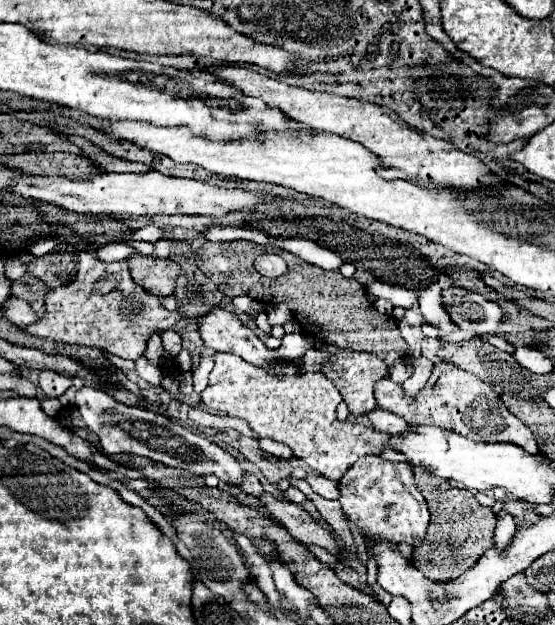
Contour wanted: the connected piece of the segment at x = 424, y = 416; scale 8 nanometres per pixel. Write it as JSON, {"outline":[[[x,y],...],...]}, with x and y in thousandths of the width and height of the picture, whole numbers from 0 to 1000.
{"outline":[[[791,579],[780,589],[777,608],[755,627],[748,640],[726,637],[726,621],[708,614],[701,605],[690,605],[676,614],[676,640],[679,650],[723,666],[737,682],[791,682],[802,688],[820,688],[831,698],[856,704],[856,707],[924,707],[942,714],[950,723],[968,723],[968,707],[960,691],[924,666],[895,627],[885,624],[881,614],[867,611],[859,602],[823,589],[809,579]]]}

